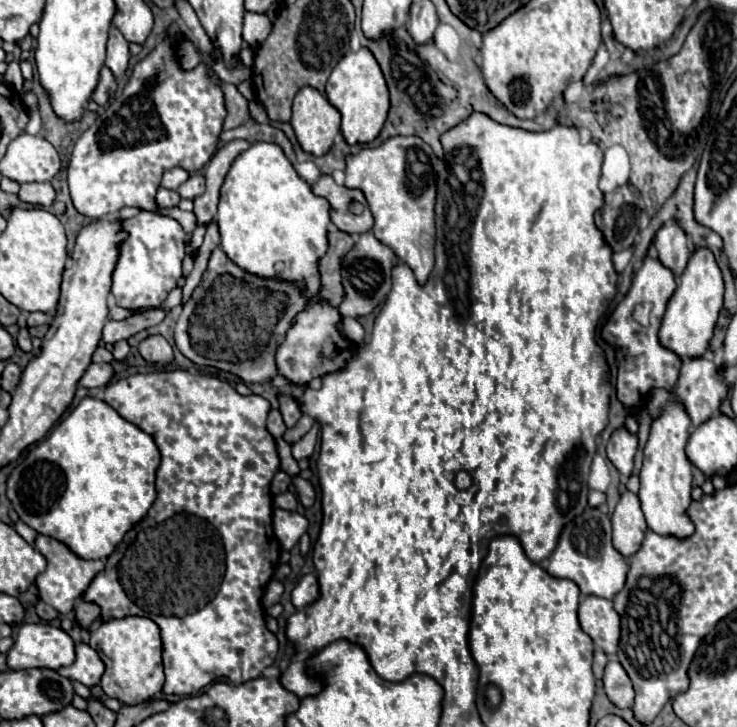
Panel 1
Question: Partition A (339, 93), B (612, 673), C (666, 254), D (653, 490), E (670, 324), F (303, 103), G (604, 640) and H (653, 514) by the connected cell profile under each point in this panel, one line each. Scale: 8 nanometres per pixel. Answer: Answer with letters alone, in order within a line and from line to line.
A
B
C
D H
E
F
G

